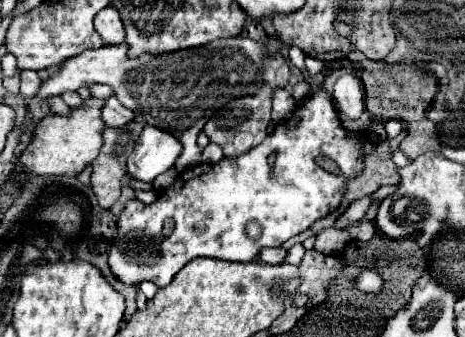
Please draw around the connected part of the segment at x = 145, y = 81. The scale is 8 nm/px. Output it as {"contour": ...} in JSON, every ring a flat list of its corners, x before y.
{"contour":[[239,35,229,39,215,39,209,45,195,49,181,49,167,55,143,53,139,57,127,55,127,43,103,45,95,51,89,49,81,55,75,55,73,59,67,59,57,75,43,81,37,97,47,99,51,95,77,91,79,87,89,87,95,83,113,87,121,105,131,109,145,123,171,133,183,145,175,165,175,169,181,173,187,167,201,163,197,135,213,111,237,97,255,95,263,87,263,59,279,53,281,47,283,41,275,35,269,35,267,43]]}

